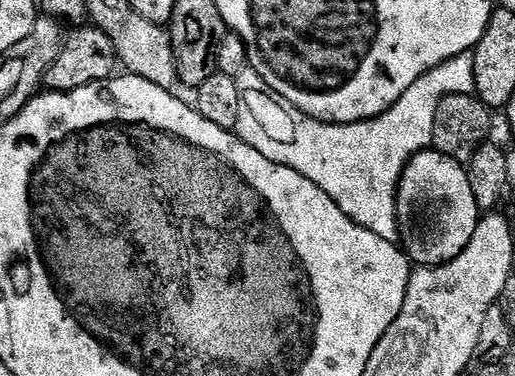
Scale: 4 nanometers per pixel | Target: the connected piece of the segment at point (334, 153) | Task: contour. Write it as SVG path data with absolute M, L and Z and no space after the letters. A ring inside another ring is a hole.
M467 52L440 63L424 76L420 76L420 80L416 80L416 84L412 84L412 88L408 88L408 92L404 92L404 96L400 96L400 100L396 100L396 104L388 108L388 112L352 124L321 122L310 118L274 91L258 86L242 86L240 116L236 127L236 133L242 142L256 148L260 156L300 172L300 176L312 180L312 184L320 187L356 224L376 232L376 236L384 240L397 243L400 238L398 181L402 179L404 168L411 158L431 145L432 124L436 120L436 108L440 100L444 100L444 96L449 94L474 94L474 56Z

